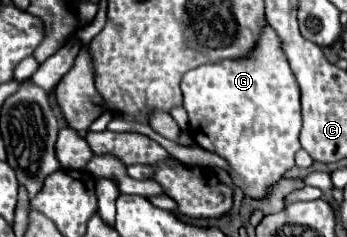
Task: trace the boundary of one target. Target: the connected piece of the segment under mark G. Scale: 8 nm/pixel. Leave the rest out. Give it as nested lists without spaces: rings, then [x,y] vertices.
[[[265,22],[257,46],[243,58],[221,60],[215,64],[203,64],[189,70],[181,80],[183,108],[189,114],[189,132],[201,148],[219,154],[229,162],[227,174],[231,182],[243,190],[245,198],[263,200],[269,196],[271,188],[295,166],[295,152],[301,148],[301,108],[299,108],[299,86],[287,64],[287,56],[281,48],[277,32]]]

